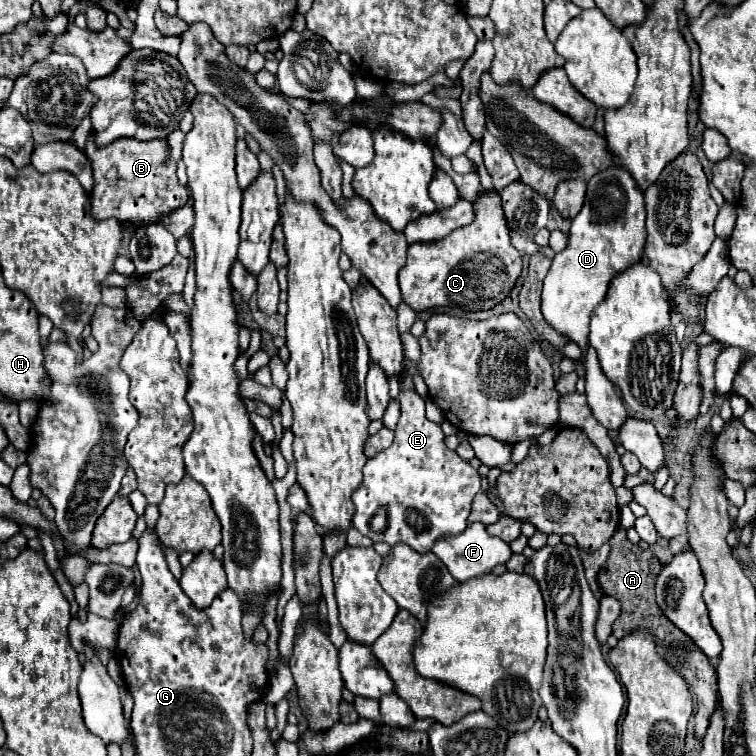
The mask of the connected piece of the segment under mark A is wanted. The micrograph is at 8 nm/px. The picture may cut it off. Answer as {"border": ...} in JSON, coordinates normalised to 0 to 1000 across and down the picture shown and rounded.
{"border":[[[825,697],[815,700],[815,705],[807,710],[807,721],[810,721],[810,729],[807,729],[802,745],[794,750],[791,771],[802,787],[810,787],[823,798],[823,813],[817,816],[817,821],[812,821],[810,837],[817,845],[823,845],[844,832],[854,832],[865,840],[873,869],[905,896],[905,901],[913,906],[913,911],[921,919],[921,933],[923,933],[921,935],[921,975],[931,975],[931,970],[939,959],[939,948],[947,940],[947,930],[950,930],[947,882],[905,835],[899,835],[894,827],[889,827],[889,821],[884,821],[884,816],[870,803],[868,787],[865,787],[865,771],[868,771],[870,758],[876,755],[876,745],[870,742],[870,737],[860,726],[852,729],[844,721],[833,718]]]}

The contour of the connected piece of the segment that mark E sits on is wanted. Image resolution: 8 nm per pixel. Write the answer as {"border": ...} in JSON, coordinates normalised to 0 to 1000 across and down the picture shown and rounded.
{"border":[[[550,517],[529,520],[526,528],[532,533],[532,549],[524,562],[521,586],[484,612],[481,636],[466,657],[471,668],[466,694],[497,718],[500,716],[511,716],[513,721],[540,718],[553,731],[566,731],[582,710],[603,708],[616,700],[624,660],[635,649],[635,626],[603,597],[595,597],[590,591],[582,562],[563,552],[561,528]]]}

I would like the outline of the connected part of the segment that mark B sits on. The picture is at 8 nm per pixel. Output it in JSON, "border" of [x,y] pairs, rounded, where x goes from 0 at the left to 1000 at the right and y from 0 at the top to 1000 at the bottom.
{"border":[[[124,176],[114,184],[114,205],[124,224],[124,255],[119,258],[124,290],[156,290],[161,295],[198,298],[217,282],[225,282],[249,266],[249,253],[235,242],[233,216],[222,213],[220,184],[156,184],[140,194],[127,192]]]}

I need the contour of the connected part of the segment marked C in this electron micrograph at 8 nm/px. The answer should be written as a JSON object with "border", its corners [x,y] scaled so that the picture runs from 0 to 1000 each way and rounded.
{"border":[[[656,250],[638,253],[627,274],[627,292],[603,303],[587,316],[569,321],[545,321],[540,327],[540,345],[532,353],[526,372],[532,396],[548,409],[601,406],[614,411],[651,409],[672,393],[683,369],[690,361],[690,337],[675,319],[675,303],[664,279],[664,263]]]}

